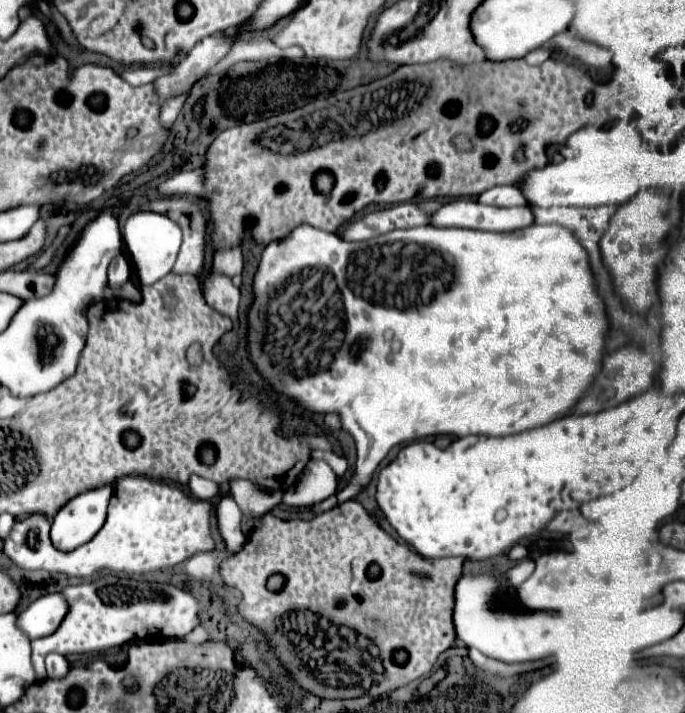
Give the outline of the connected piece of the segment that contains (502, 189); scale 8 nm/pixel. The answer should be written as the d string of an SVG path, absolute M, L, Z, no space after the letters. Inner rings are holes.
M495 186L495 188L489 188L487 192L483 192L479 196L479 202L481 204L489 204L489 206L503 206L503 208L527 204L523 192L517 186Z

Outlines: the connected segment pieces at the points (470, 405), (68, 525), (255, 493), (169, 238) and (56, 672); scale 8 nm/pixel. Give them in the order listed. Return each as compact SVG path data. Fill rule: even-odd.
M303 224L303 226L297 226L287 238L275 240L263 250L259 266L253 276L253 304L249 308L247 320L249 320L247 352L257 372L263 376L263 380L267 380L267 384L275 392L289 396L303 410L309 410L313 414L333 414L333 412L339 414L341 428L353 436L357 455L355 475L353 475L351 484L337 494L339 502L351 500L369 482L371 474L375 472L379 462L387 456L387 452L401 442L407 442L413 438L417 440L417 438L433 436L433 434L509 436L513 432L517 434L529 428L545 426L553 422L555 418L563 416L585 394L587 386L593 382L597 370L601 368L601 354L603 354L603 342L605 342L605 330L607 330L605 306L595 290L595 282L589 270L585 248L581 248L577 238L567 228L553 226L553 224L549 226L533 224L521 230L497 232L497 234L481 232L481 230L465 230L465 228L419 226L419 228L391 230L387 234L381 234L365 242L347 242L339 238L337 234L317 230L313 226Z
M103 486L87 490L69 500L53 518L51 542L57 550L71 552L89 542L105 522L107 504L113 488Z
M233 480L229 492L233 494L241 512L245 516L255 516L255 518L271 512L283 500L283 490L269 492L251 480Z
M137 212L133 214L123 228L123 240L125 240L125 248L131 254L133 264L137 266L137 274L139 274L139 282L143 286L149 286L157 280L161 280L163 276L167 276L177 260L179 248L181 248L181 240L183 240L183 232L181 226L177 222L173 222L169 216L165 214L157 214L157 212Z
M49 654L45 658L45 666L47 666L47 678L65 678L71 670L69 662L61 654Z

